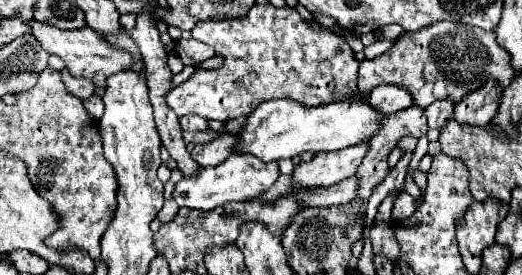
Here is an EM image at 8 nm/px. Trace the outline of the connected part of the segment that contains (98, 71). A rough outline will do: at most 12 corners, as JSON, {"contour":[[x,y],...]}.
{"contour":[[31,21],[31,35],[73,77],[105,87],[131,55],[91,27],[61,31]]}

